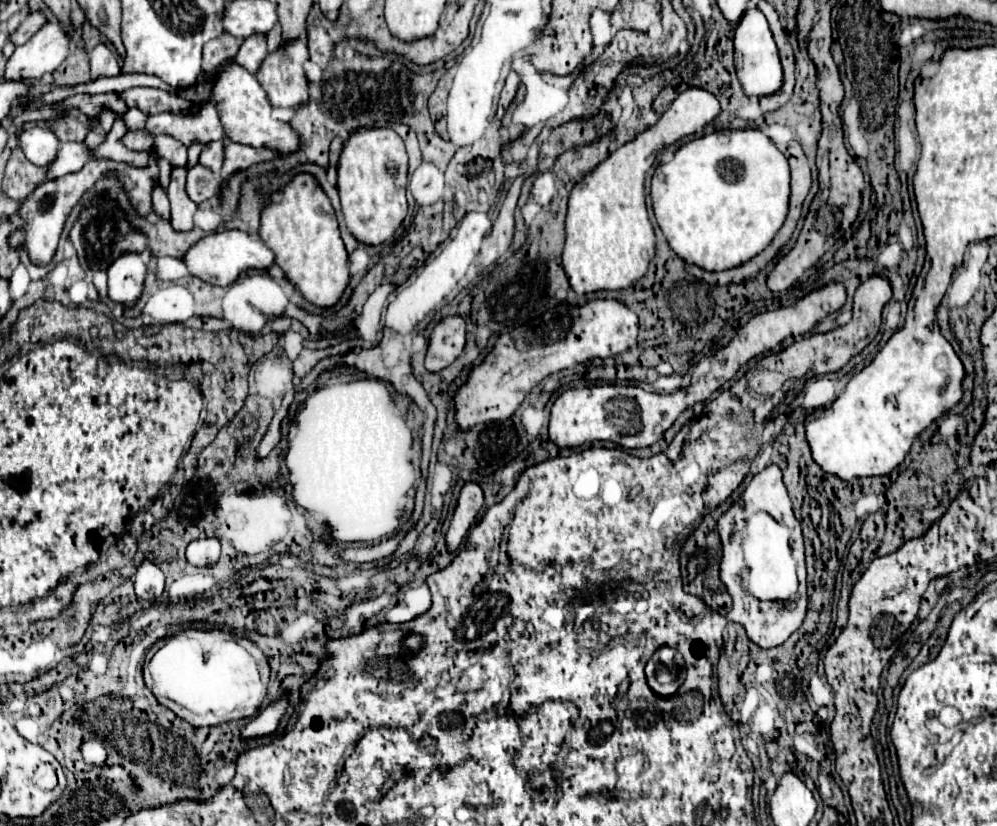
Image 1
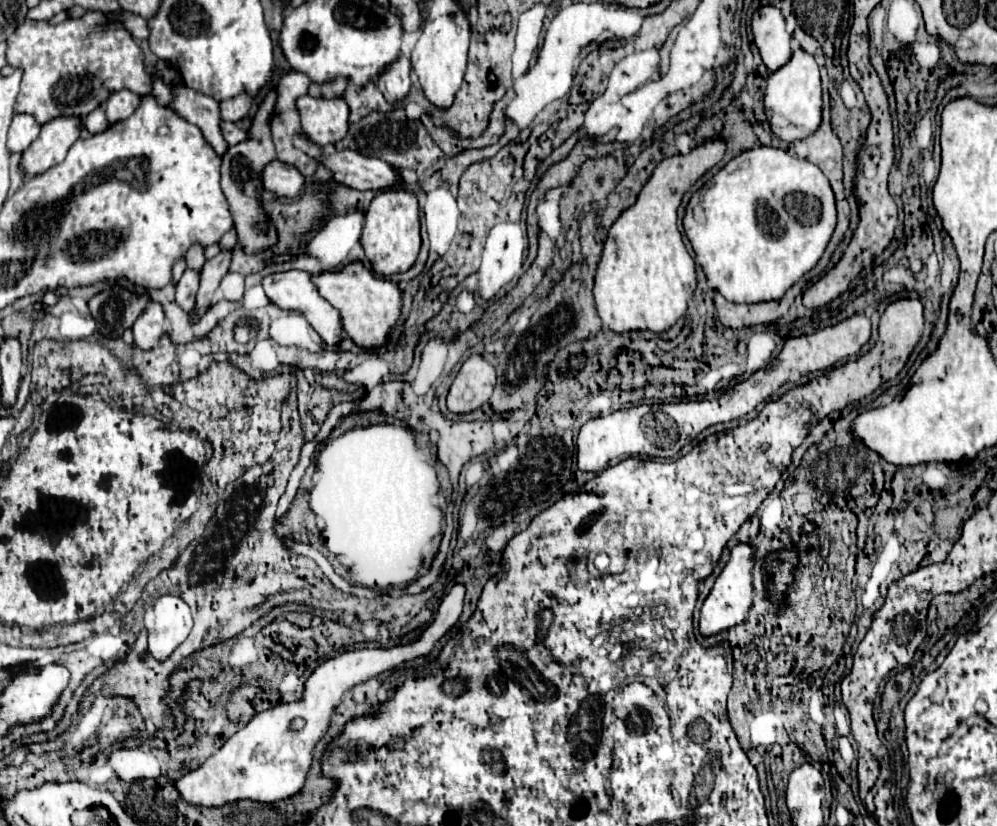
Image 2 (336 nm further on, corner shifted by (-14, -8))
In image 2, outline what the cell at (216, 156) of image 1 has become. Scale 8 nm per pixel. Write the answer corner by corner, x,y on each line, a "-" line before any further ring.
273,160
263,168
261,184
265,190
275,192
281,198
295,198
303,190
305,176
301,176
295,166
283,164
281,160

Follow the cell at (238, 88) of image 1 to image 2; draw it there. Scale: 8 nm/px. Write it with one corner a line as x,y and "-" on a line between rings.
295,134
293,136
293,146
307,152
307,156
315,158
319,164
327,166
333,174
333,180
339,182
339,184
345,184
349,188
355,188
355,190
385,190
389,186
393,186
397,182
397,172
393,166
389,166
387,162
379,160
379,158
371,158
371,156
363,156
355,150
349,150
349,148
343,148
343,150
335,150
333,154
327,154
325,148
317,142
313,142
307,134

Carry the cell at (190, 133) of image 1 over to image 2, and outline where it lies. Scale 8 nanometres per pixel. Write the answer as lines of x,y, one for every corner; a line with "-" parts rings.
269,90
253,116
249,136
239,144
229,146
227,152
221,156
221,188
229,202
239,244
247,254
261,252
277,242
277,232
271,228
271,222
265,218
257,200
257,190
261,188
261,170
271,160
275,160
275,146
271,140
271,116
275,112
275,106
277,106
277,90

